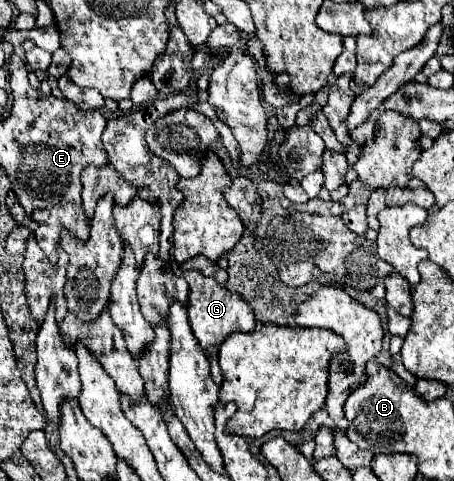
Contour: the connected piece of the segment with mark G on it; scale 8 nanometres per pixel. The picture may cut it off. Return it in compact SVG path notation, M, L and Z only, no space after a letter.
M177 268L177 274L181 274L187 282L189 282L189 300L187 300L187 310L189 310L189 322L191 322L191 328L193 328L193 334L195 338L199 340L201 348L205 350L207 358L209 358L209 366L211 366L211 378L213 382L221 388L223 384L223 372L219 368L219 362L217 362L217 352L219 352L219 346L225 342L225 338L233 332L249 332L249 330L255 330L255 316L253 316L253 310L249 304L245 304L241 300L241 296L237 294L231 294L225 286L217 284L213 278L207 278L203 276L201 272L197 270L179 270Z

